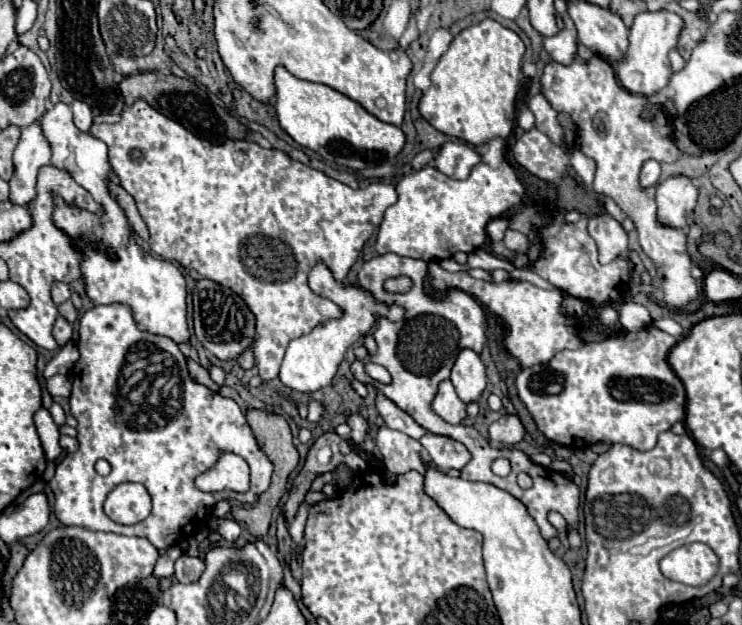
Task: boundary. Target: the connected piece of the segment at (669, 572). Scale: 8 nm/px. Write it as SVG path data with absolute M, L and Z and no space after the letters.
M686 544L672 550L660 560L660 570L666 578L682 578L688 584L706 584L718 568L716 554L706 544Z

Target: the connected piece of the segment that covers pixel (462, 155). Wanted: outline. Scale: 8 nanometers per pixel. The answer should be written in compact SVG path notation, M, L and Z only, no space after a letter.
M446 142L436 152L436 158L434 158L432 164L442 174L446 174L450 178L456 178L456 180L464 180L464 178L468 178L470 170L480 160L482 158L468 144L464 144L464 142Z

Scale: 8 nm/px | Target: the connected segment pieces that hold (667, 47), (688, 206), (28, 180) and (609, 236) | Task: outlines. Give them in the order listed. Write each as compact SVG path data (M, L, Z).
M656 10L656 12L642 12L634 18L634 24L630 28L630 46L626 50L626 58L616 64L616 74L620 84L634 94L652 96L660 92L672 74L668 52L676 48L680 32L684 30L684 20L668 10Z
M674 174L656 186L658 220L664 226L684 228L698 200L698 188L686 174Z
M40 122L22 128L22 136L14 148L14 176L10 180L10 200L14 204L28 204L36 196L38 168L48 164L52 146L42 132Z
M610 214L592 216L588 222L588 232L598 246L600 264L608 264L616 256L628 252L628 234Z

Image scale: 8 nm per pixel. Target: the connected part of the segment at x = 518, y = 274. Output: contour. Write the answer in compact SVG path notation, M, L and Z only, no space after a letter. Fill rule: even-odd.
M514 270L510 276L516 278L516 280L528 280L528 282L532 282L532 284L536 284L536 286L540 286L540 288L546 288L546 290L554 288L550 282L546 282L544 278L540 278L540 276L534 274L532 270Z

